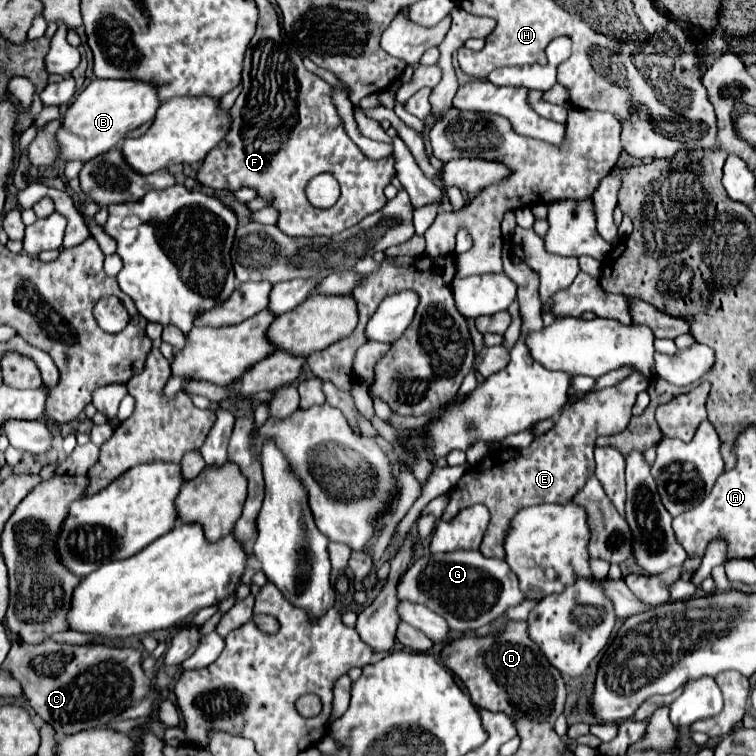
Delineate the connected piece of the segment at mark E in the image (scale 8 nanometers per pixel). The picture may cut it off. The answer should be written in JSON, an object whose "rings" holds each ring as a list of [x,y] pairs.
{"rings":[[[632,372],[628,378],[624,378],[622,382],[618,382],[616,386],[604,388],[604,390],[596,390],[596,392],[586,392],[584,396],[580,396],[576,402],[568,404],[568,410],[564,410],[564,414],[560,414],[560,418],[556,418],[556,424],[552,430],[548,430],[544,436],[536,438],[530,446],[526,448],[498,448],[488,452],[478,464],[474,464],[456,484],[456,488],[452,488],[452,498],[450,504],[446,506],[442,520],[452,520],[460,510],[474,506],[474,504],[484,504],[490,510],[490,528],[484,534],[480,552],[486,558],[506,558],[504,552],[504,542],[506,542],[506,534],[510,530],[510,522],[512,518],[528,506],[534,504],[564,504],[570,502],[588,482],[588,478],[594,474],[594,456],[592,450],[596,446],[596,438],[598,436],[610,436],[610,434],[618,434],[620,430],[624,430],[632,418],[632,406],[636,400],[636,394],[648,388],[648,380],[642,374]]]}

